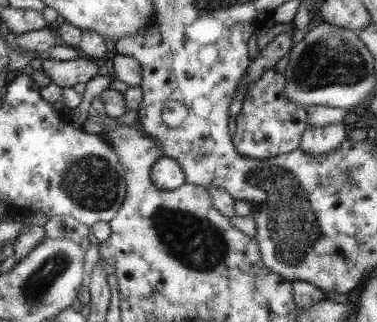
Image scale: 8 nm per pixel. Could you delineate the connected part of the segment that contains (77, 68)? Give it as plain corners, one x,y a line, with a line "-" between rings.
52,58
42,59
41,71
50,79
50,83
62,87
73,87
76,83
87,83
97,75
97,65
93,59
75,58
73,60
57,60

